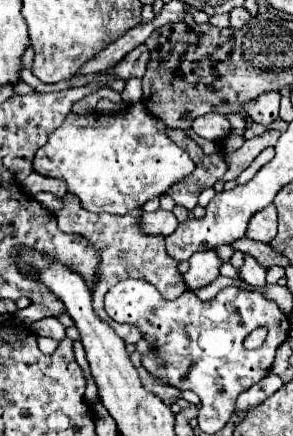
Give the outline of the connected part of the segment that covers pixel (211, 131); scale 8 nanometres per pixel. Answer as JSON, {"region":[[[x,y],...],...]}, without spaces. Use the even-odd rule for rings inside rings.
{"region":[[[209,113],[209,115],[203,115],[203,117],[197,117],[193,121],[193,127],[191,127],[199,137],[203,139],[209,139],[209,141],[219,141],[223,139],[225,135],[229,135],[231,131],[231,125],[229,121],[219,115],[219,113]]]}

